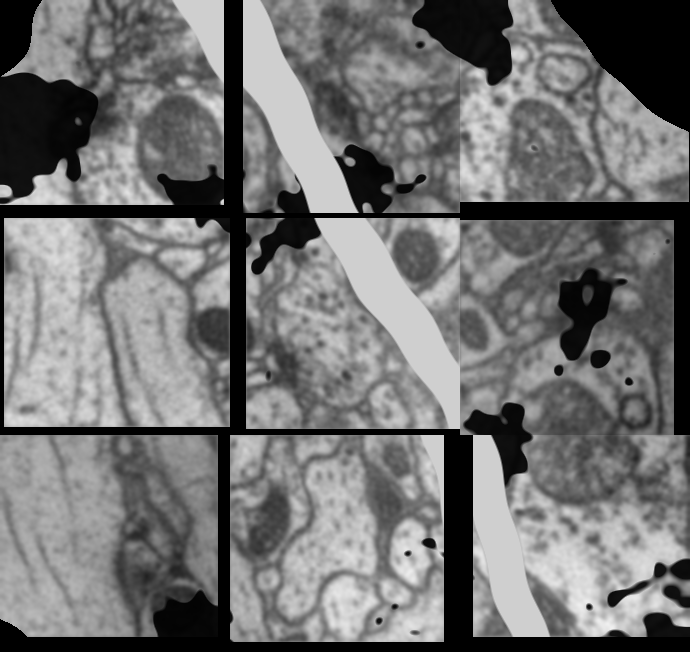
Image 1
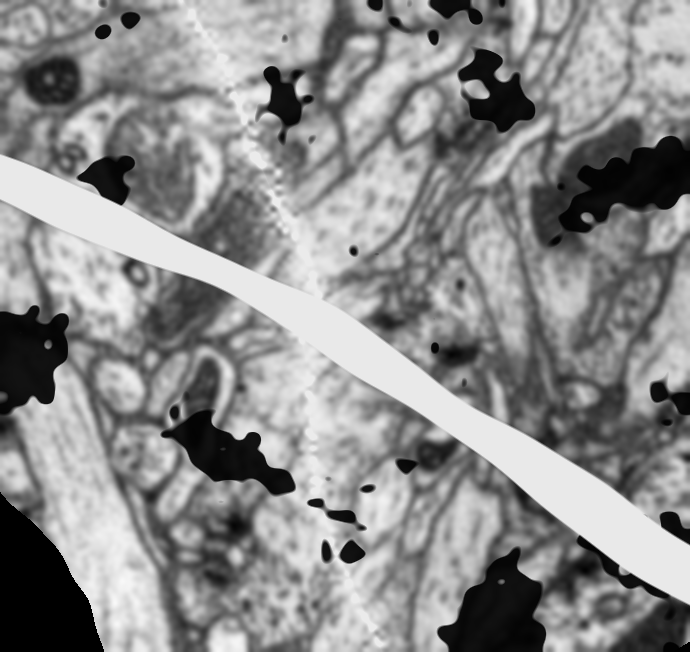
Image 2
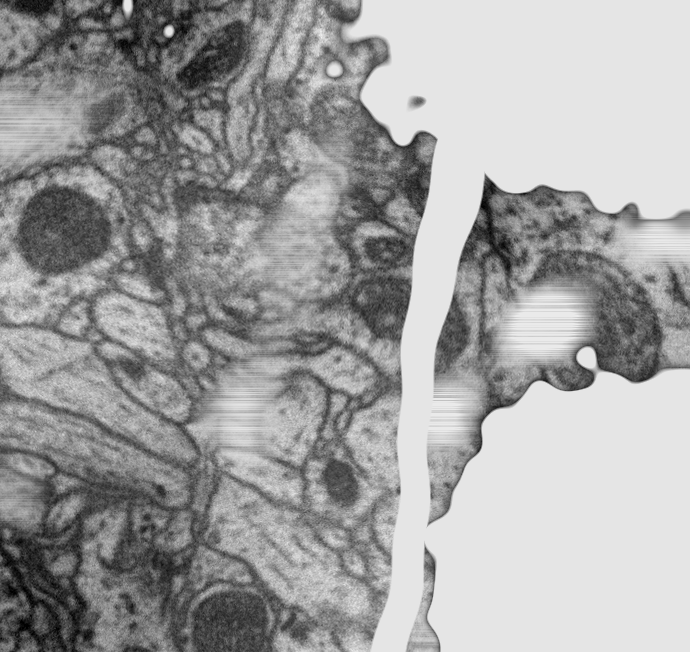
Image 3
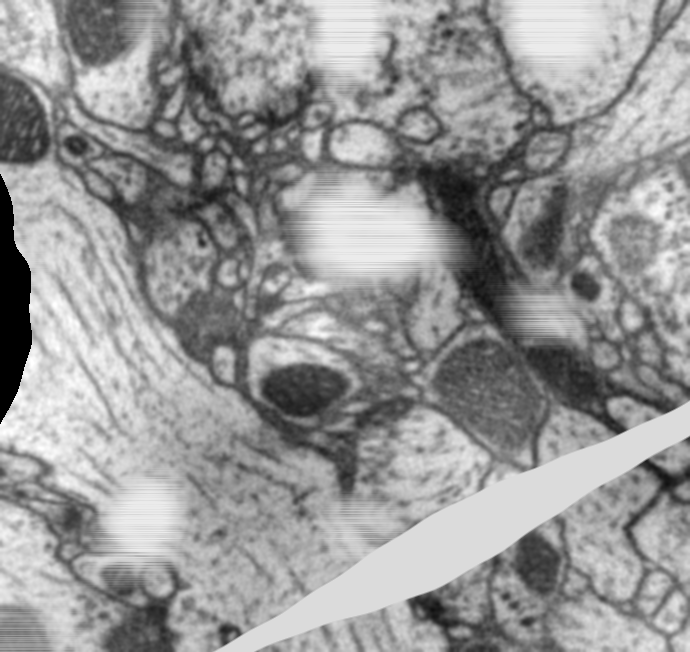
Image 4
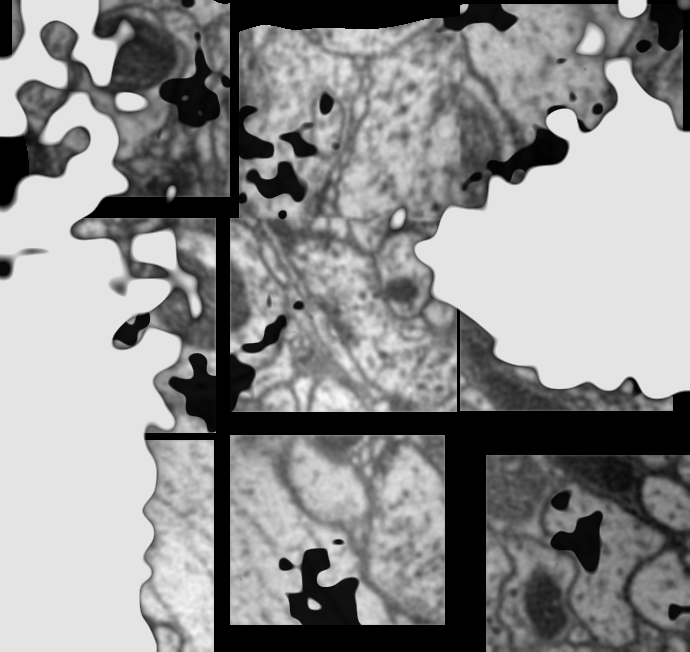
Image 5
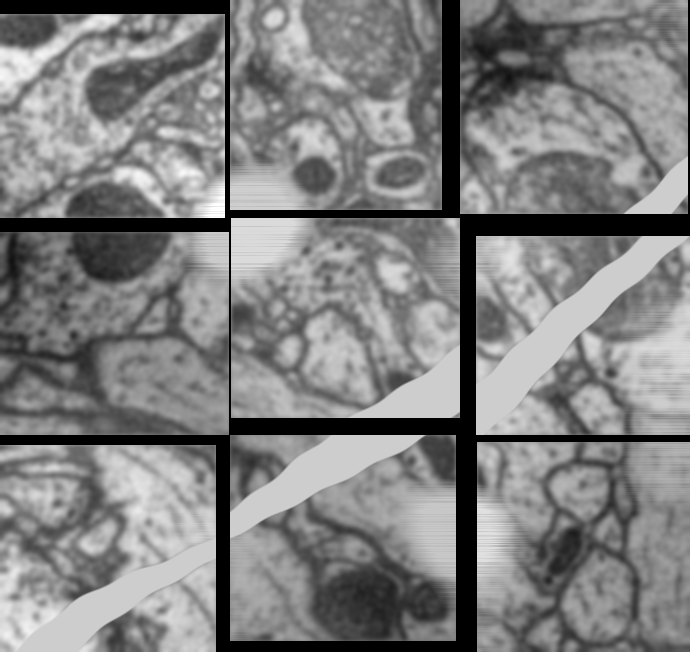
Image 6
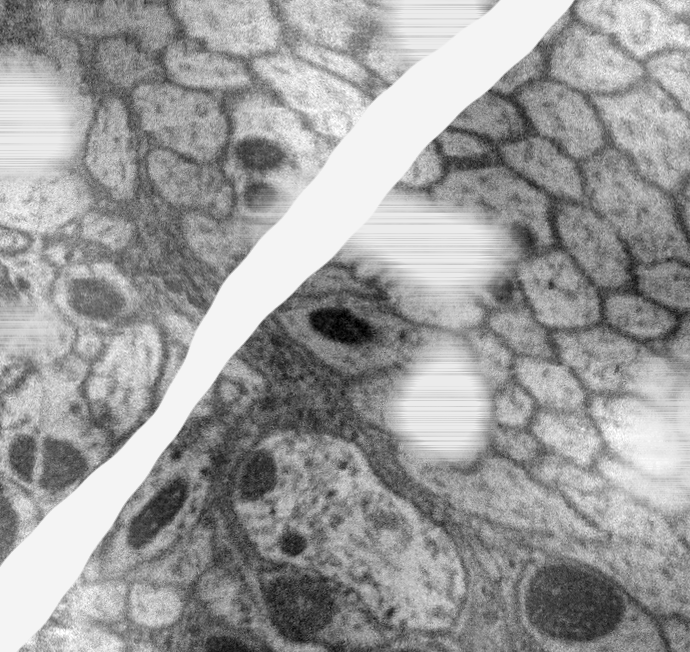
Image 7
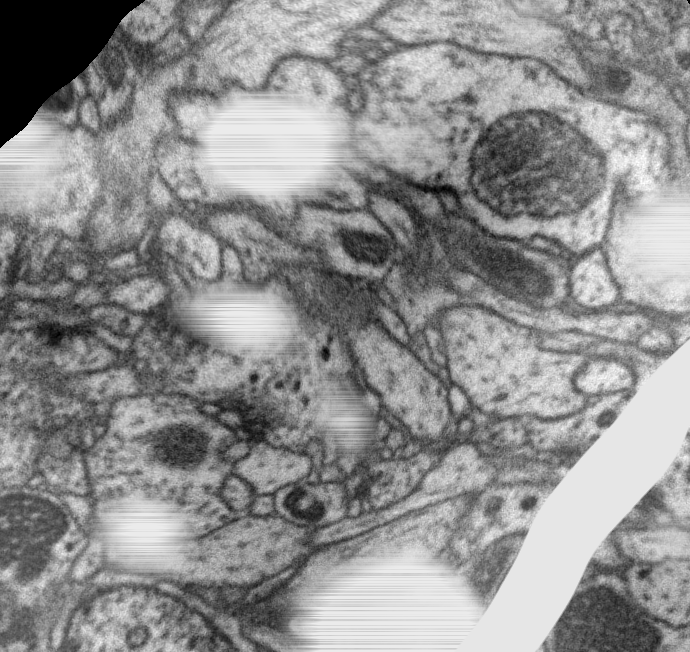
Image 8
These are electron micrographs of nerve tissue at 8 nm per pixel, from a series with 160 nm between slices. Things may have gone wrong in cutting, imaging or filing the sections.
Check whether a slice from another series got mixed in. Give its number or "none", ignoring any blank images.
7

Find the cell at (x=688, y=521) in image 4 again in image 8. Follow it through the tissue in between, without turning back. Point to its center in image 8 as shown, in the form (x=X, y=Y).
(x=596, y=376)

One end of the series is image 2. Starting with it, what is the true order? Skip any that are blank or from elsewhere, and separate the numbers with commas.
2, 8, 3, 6, 1, 5, 4

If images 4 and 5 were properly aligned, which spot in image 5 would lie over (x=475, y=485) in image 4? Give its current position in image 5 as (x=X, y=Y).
(x=512, y=596)

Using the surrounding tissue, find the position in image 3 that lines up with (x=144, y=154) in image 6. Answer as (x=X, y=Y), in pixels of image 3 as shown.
(x=118, y=166)

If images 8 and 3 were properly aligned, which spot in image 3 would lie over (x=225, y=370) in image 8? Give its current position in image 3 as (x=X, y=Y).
(x=158, y=209)

